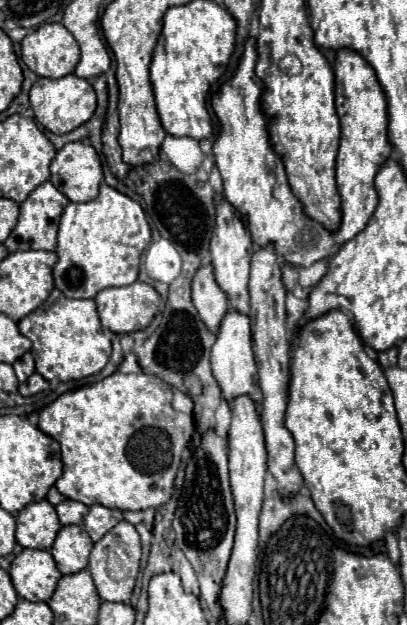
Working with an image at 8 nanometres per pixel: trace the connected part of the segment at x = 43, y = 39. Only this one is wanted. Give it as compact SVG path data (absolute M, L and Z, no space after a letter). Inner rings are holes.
M58 22L42 24L22 40L22 62L44 78L62 78L74 72L80 58L76 38Z

